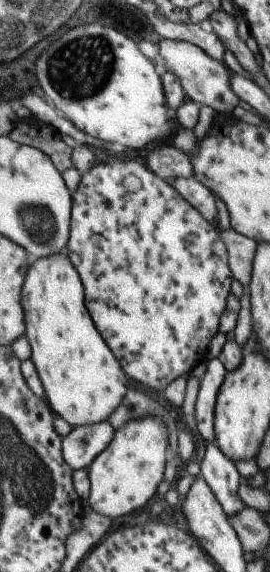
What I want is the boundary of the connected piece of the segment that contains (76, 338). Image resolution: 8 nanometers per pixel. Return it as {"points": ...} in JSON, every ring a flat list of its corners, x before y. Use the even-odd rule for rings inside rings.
{"points":[[65,253,52,254,44,258,31,259,28,266,20,302,24,304,26,340,30,344,30,360,34,365,44,391,44,399,54,416,59,416,72,427,82,424,98,424,106,420,122,402,126,394,128,378,120,364,96,332,83,301,82,285,74,266]]}

